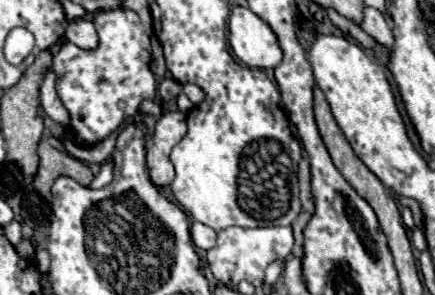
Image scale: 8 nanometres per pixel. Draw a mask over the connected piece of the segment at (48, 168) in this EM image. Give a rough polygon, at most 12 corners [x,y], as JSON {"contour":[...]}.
{"contour":[[40,140],[34,188],[50,200],[58,176],[90,186],[92,170]]}

